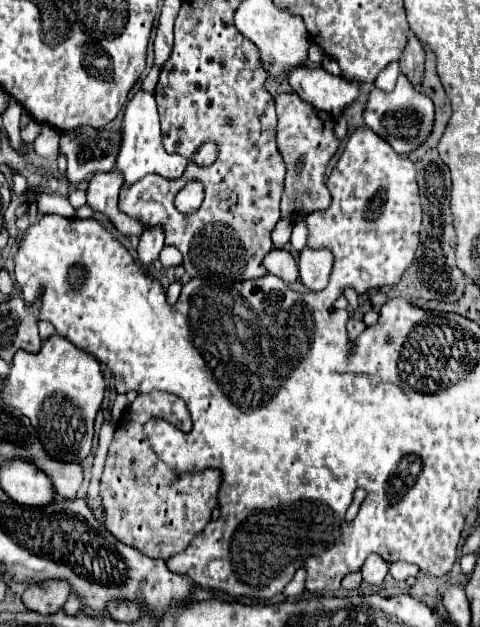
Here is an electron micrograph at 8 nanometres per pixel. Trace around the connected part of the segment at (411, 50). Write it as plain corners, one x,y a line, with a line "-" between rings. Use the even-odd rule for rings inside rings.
411,36
399,58
399,64
401,64
401,72
409,78
409,82
415,88
419,88
419,84
423,80
423,62
425,62
423,44
419,42
419,38

